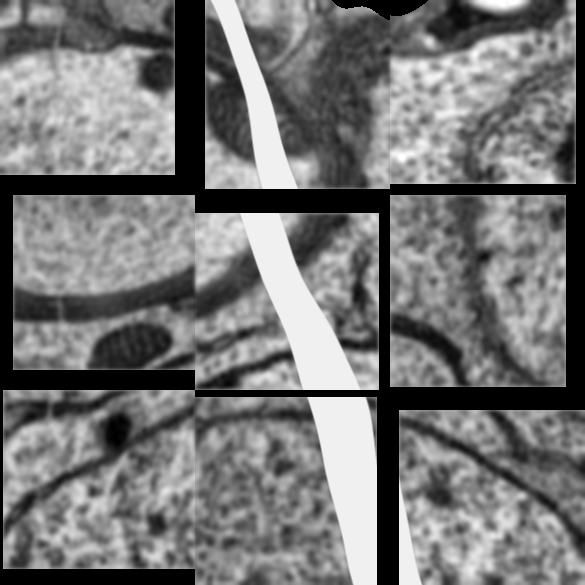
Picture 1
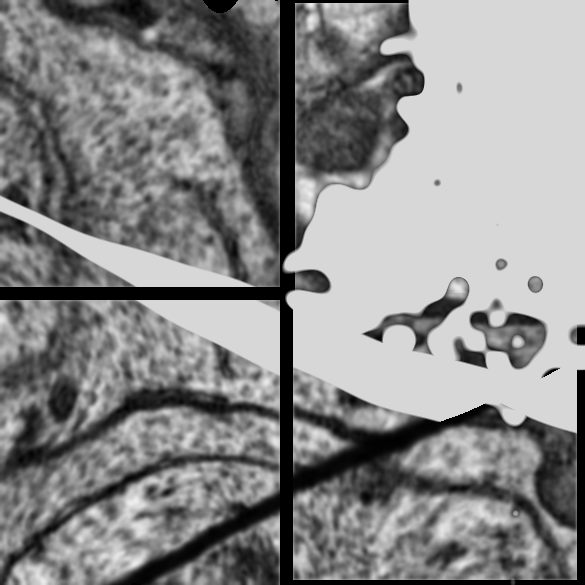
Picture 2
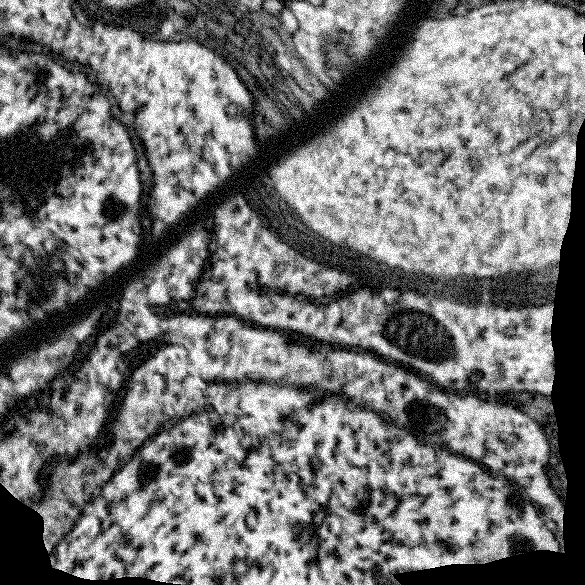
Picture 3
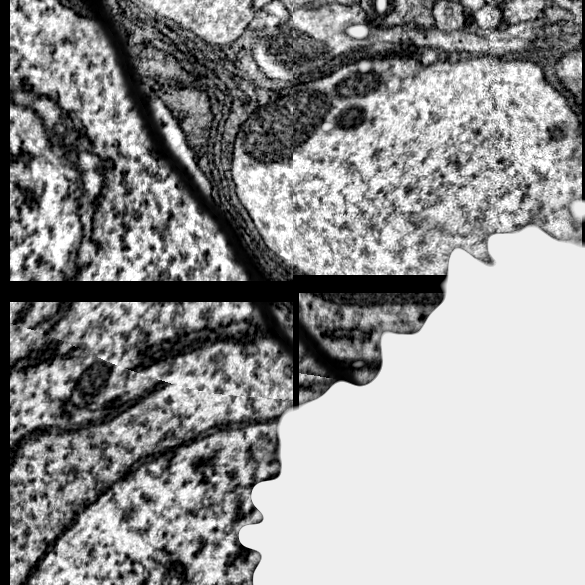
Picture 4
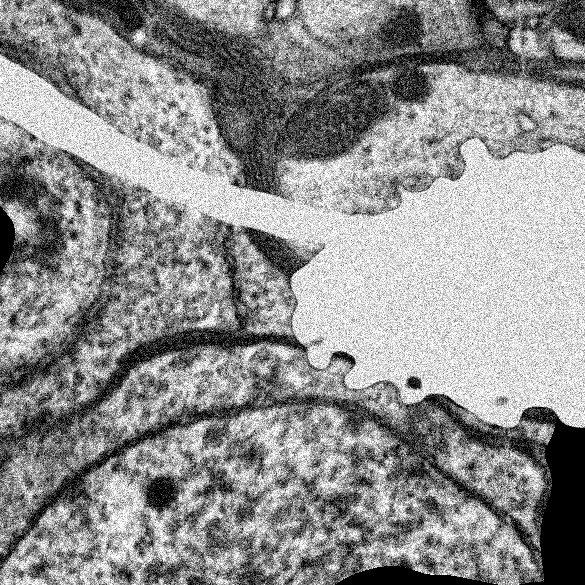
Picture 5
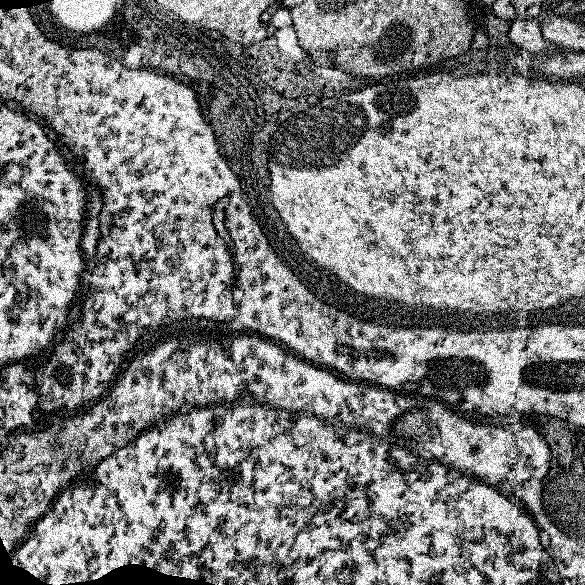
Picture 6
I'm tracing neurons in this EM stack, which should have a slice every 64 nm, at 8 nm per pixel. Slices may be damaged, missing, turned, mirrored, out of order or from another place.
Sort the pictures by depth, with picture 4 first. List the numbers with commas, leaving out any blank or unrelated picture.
4, 2, 6, 5, 1, 3

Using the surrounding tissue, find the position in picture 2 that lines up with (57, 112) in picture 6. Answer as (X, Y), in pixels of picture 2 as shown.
(61, 89)

